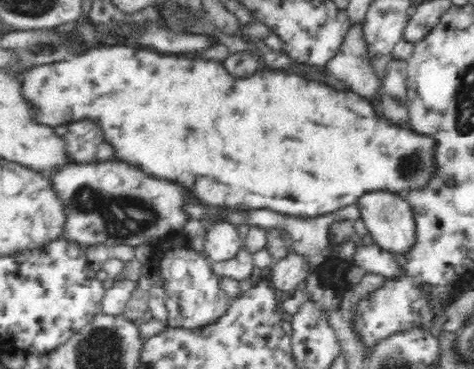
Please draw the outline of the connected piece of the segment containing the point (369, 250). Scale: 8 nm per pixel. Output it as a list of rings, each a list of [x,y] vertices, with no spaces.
[[[367,240],[357,247],[353,257],[353,265],[377,276],[395,276],[399,272],[394,260],[394,254]]]

